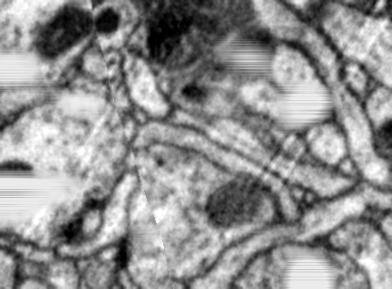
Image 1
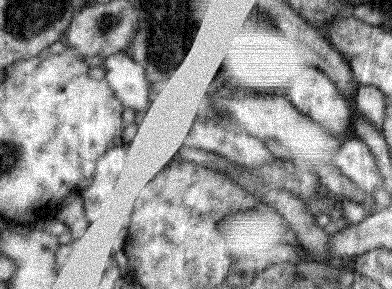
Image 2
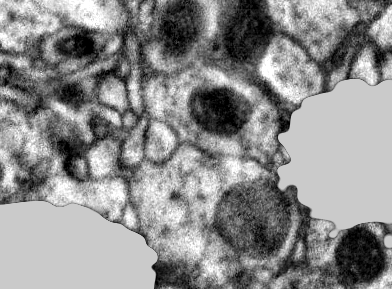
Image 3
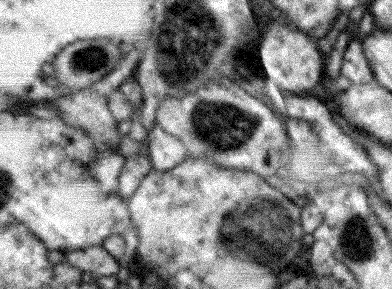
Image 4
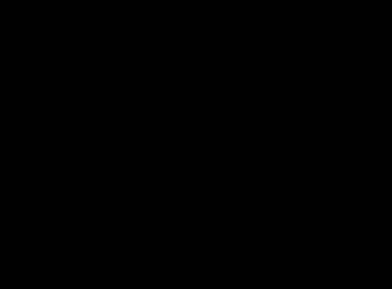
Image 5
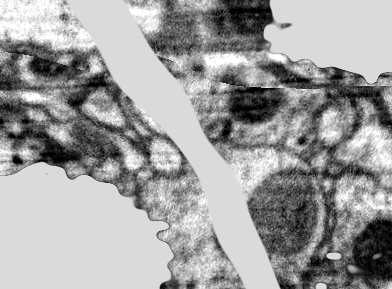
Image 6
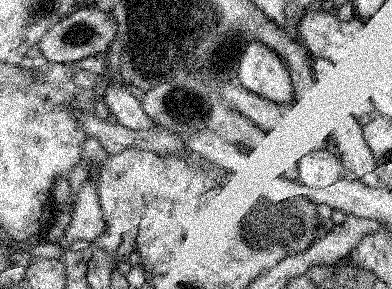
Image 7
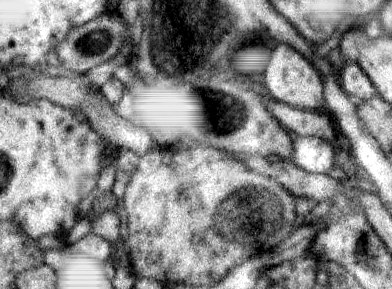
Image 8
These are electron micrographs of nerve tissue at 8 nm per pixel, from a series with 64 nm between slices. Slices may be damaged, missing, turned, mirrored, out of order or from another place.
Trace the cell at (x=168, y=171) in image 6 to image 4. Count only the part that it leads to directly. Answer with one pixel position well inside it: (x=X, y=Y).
(x=166, y=150)

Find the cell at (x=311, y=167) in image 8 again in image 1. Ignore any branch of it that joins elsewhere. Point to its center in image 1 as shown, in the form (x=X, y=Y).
(x=328, y=143)

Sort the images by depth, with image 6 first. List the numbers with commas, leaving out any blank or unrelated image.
6, 3, 4, 8, 7, 1, 2

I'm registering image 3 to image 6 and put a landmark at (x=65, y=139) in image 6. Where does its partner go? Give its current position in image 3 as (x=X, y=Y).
(x=71, y=125)

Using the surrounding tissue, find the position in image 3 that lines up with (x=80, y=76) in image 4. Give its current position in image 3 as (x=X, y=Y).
(x=76, y=62)

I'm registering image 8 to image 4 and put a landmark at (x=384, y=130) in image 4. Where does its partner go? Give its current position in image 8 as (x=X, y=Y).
(x=388, y=144)

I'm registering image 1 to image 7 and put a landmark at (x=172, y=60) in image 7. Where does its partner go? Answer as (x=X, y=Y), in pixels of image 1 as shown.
(x=191, y=50)

